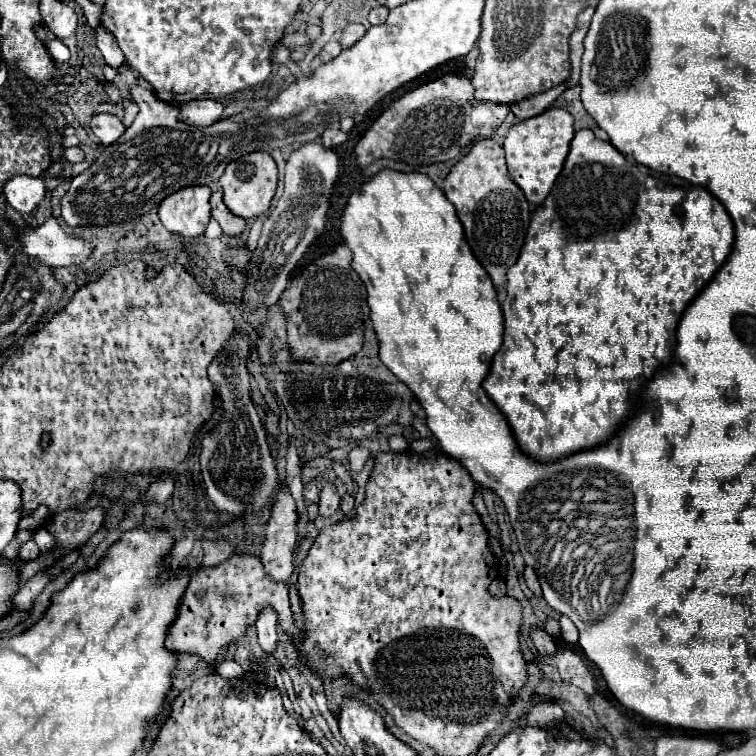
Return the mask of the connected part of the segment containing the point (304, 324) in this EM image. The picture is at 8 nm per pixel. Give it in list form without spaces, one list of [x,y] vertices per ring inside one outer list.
[[[342,244],[332,254],[312,262],[282,294],[280,304],[288,322],[288,348],[296,362],[304,360],[320,366],[336,366],[352,358],[362,348],[362,334],[370,316],[370,308],[366,304],[366,288],[358,274],[350,268],[350,262],[352,252]]]

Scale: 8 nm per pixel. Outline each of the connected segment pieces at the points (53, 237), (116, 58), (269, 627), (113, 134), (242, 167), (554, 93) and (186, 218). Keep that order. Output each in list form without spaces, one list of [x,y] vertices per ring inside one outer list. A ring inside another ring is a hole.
[[[48,218],[36,230],[18,230],[18,238],[24,254],[54,268],[82,264],[92,254],[92,244],[66,234],[56,218]]]
[[[102,26],[96,28],[96,46],[102,52],[106,64],[112,66],[114,70],[118,70],[124,64],[124,54],[122,54],[120,46],[116,44],[114,36],[110,36],[110,32],[106,32]]]
[[[262,610],[262,614],[256,620],[256,630],[258,642],[264,648],[264,652],[272,652],[276,646],[276,610]]]
[[[96,114],[90,122],[90,128],[104,146],[110,146],[112,142],[116,142],[126,130],[126,126],[114,114]]]
[[[252,152],[246,154],[238,160],[232,160],[224,174],[220,176],[220,184],[224,188],[224,204],[228,206],[228,210],[244,220],[254,220],[258,216],[262,216],[264,212],[268,212],[270,208],[270,200],[276,192],[276,178],[278,178],[278,170],[276,170],[276,162],[272,160],[272,156],[268,152]]]
[[[560,84],[560,86],[552,88],[552,90],[534,94],[534,96],[528,98],[528,100],[520,100],[520,102],[512,104],[510,110],[514,112],[514,116],[516,116],[518,120],[526,120],[526,118],[538,116],[538,114],[542,114],[544,110],[548,110],[548,108],[552,106],[552,102],[554,102],[566,88],[568,88],[566,84]]]
[[[190,186],[164,198],[158,216],[168,232],[196,238],[202,236],[210,220],[210,188]]]

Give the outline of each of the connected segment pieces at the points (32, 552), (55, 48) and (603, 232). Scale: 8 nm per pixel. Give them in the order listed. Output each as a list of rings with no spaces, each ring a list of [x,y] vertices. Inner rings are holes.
[[[34,540],[30,542],[24,542],[20,548],[18,548],[18,562],[32,562],[40,556],[40,548],[36,546]]]
[[[58,38],[48,44],[48,54],[50,54],[50,58],[56,60],[58,64],[60,64],[60,62],[68,62],[68,58],[70,58],[70,50],[68,50]]]
[[[588,128],[578,130],[572,140],[564,170],[560,172],[552,192],[548,194],[544,204],[540,204],[532,214],[532,222],[520,258],[516,260],[512,270],[508,270],[508,284],[506,284],[508,296],[502,304],[504,326],[506,326],[504,342],[500,350],[494,354],[490,372],[482,382],[486,394],[494,400],[494,404],[502,410],[508,424],[512,426],[512,432],[520,448],[526,454],[530,454],[534,460],[550,462],[550,460],[566,458],[586,448],[594,448],[600,442],[612,438],[614,432],[622,426],[620,422],[624,422],[632,414],[634,410],[632,400],[638,394],[638,390],[644,384],[648,384],[664,364],[668,364],[674,352],[676,326],[678,320],[682,318],[682,312],[700,294],[700,290],[714,278],[718,266],[724,264],[726,256],[730,254],[732,244],[734,244],[732,218],[728,216],[728,212],[724,212],[722,202],[716,196],[712,196],[708,190],[704,190],[704,186],[692,186],[680,178],[678,184],[672,184],[666,178],[658,178],[648,168],[644,170],[632,160],[628,162],[626,156],[622,156],[610,142],[598,140],[592,130]]]

